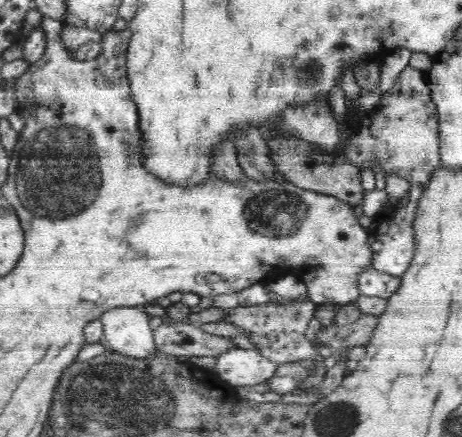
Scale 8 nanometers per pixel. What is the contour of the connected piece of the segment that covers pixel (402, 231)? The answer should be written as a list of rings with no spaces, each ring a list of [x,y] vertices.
[[[411,184],[409,195],[399,201],[389,200],[387,209],[382,211],[368,229],[368,245],[371,249],[371,265],[379,272],[401,278],[408,272],[415,256],[413,223],[416,213],[416,202],[422,194],[423,187]]]

